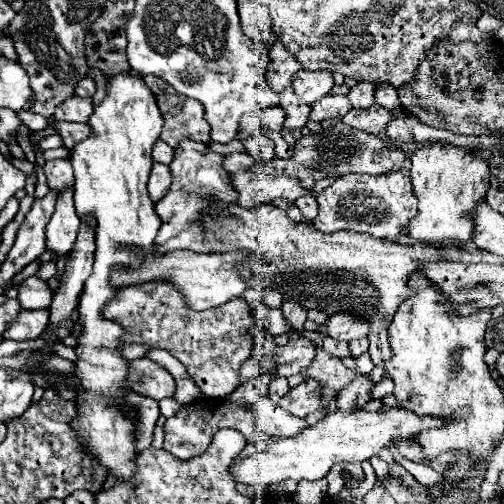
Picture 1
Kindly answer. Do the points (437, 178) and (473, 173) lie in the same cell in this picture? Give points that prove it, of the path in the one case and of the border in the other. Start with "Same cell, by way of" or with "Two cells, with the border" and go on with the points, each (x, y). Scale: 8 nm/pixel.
Same cell, by way of (439, 188)

